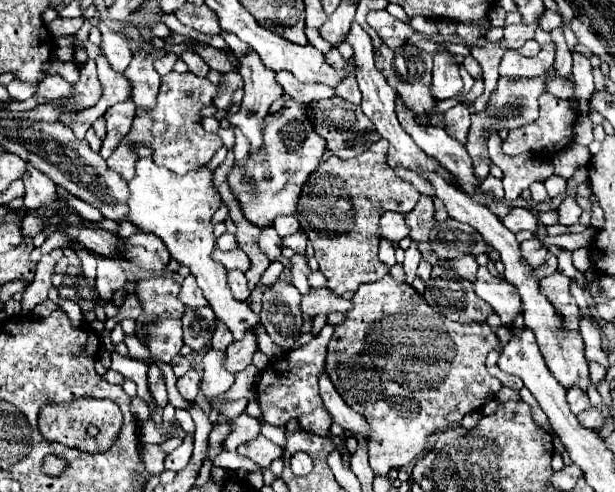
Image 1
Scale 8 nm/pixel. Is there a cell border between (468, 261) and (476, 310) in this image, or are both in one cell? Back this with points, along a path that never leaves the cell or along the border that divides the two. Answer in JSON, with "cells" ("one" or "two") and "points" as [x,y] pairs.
{"cells":"two","points":[[439,263],[439,265],[442,268],[445,268],[446,270],[451,270],[457,276],[457,279],[469,280],[470,282],[472,282]]}

